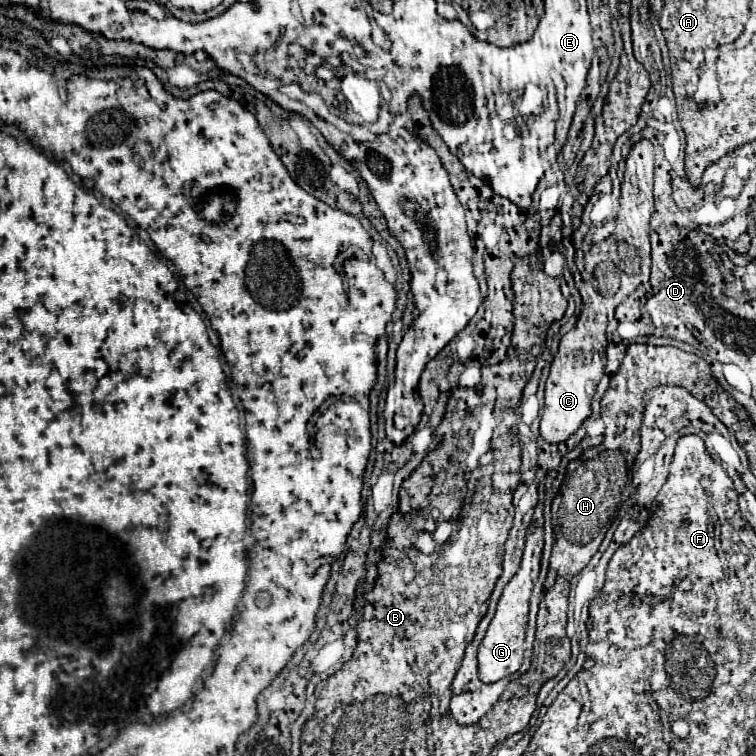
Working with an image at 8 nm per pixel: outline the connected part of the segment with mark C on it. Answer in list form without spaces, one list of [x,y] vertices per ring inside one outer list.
[[[642,138],[636,142],[626,158],[626,172],[624,172],[624,182],[622,182],[622,198],[620,198],[620,218],[618,218],[618,232],[612,234],[610,238],[592,244],[590,250],[584,256],[584,272],[582,272],[582,286],[578,288],[582,294],[582,312],[578,318],[578,326],[570,330],[568,334],[562,336],[558,354],[554,356],[550,376],[546,380],[546,396],[544,396],[544,410],[540,418],[540,434],[548,444],[560,444],[568,440],[580,424],[592,414],[590,412],[590,400],[596,392],[596,386],[600,378],[604,376],[606,368],[606,324],[610,316],[614,316],[614,308],[630,296],[642,282],[648,282],[650,278],[650,216],[654,208],[654,198],[652,198],[652,172],[654,172],[654,146],[650,140]]]

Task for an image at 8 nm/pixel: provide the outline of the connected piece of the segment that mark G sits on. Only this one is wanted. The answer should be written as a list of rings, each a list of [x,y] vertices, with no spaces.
[[[526,534],[526,548],[524,548],[520,570],[516,572],[516,576],[504,588],[502,598],[498,602],[496,616],[492,618],[492,622],[486,630],[486,636],[478,646],[478,676],[486,684],[514,674],[522,664],[526,622],[528,622],[528,612],[530,612],[528,606],[530,606],[530,598],[532,598],[534,578],[538,578],[538,572],[540,572],[542,548],[544,548],[544,536],[542,534]]]

